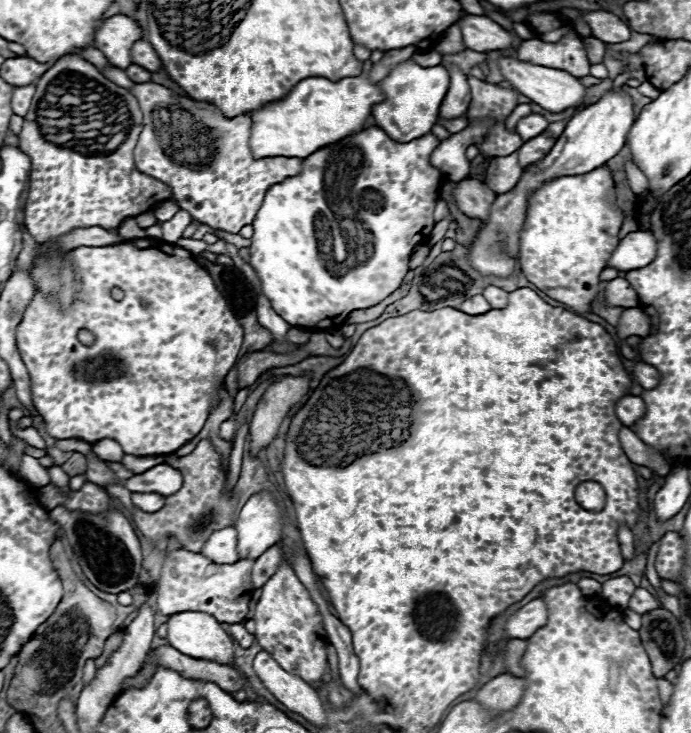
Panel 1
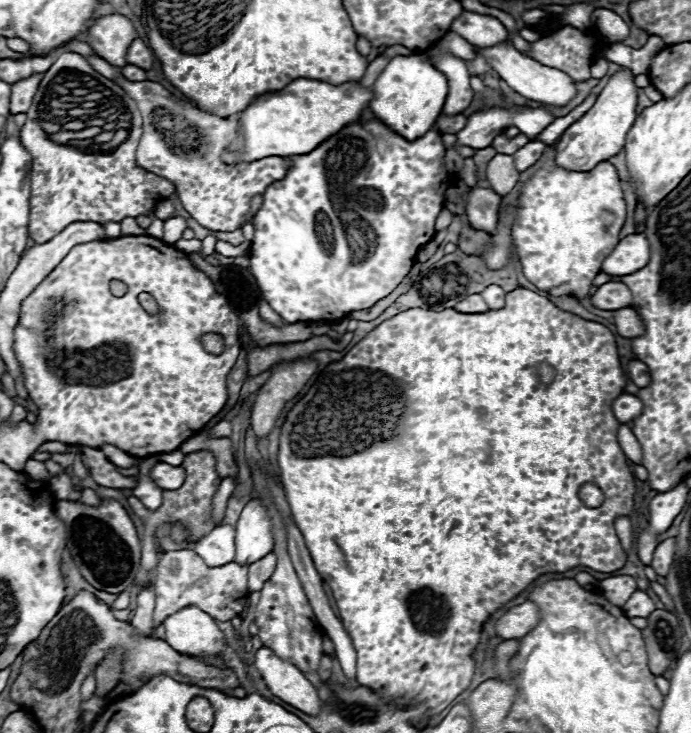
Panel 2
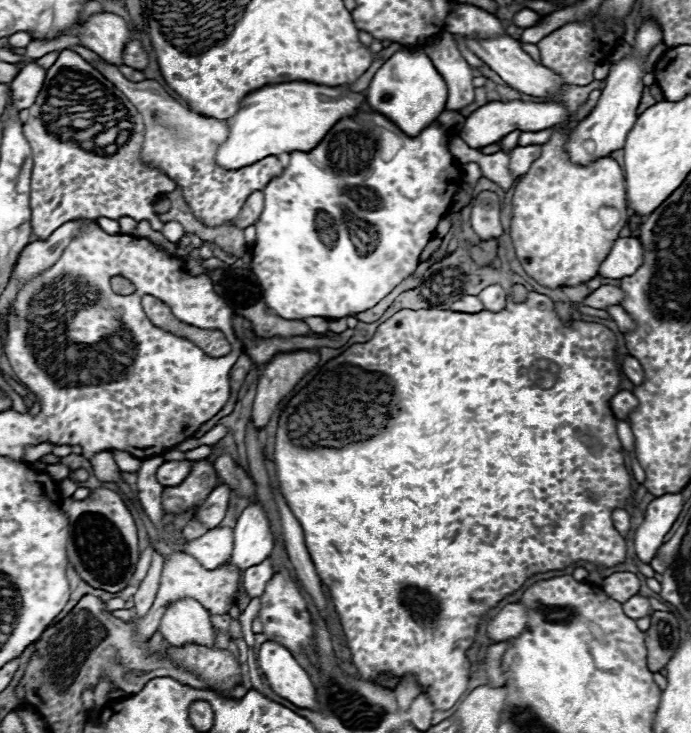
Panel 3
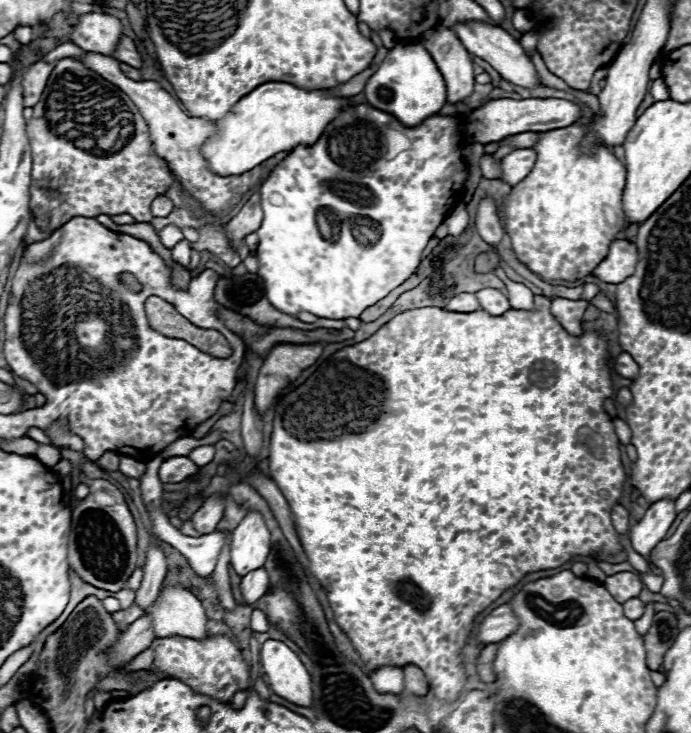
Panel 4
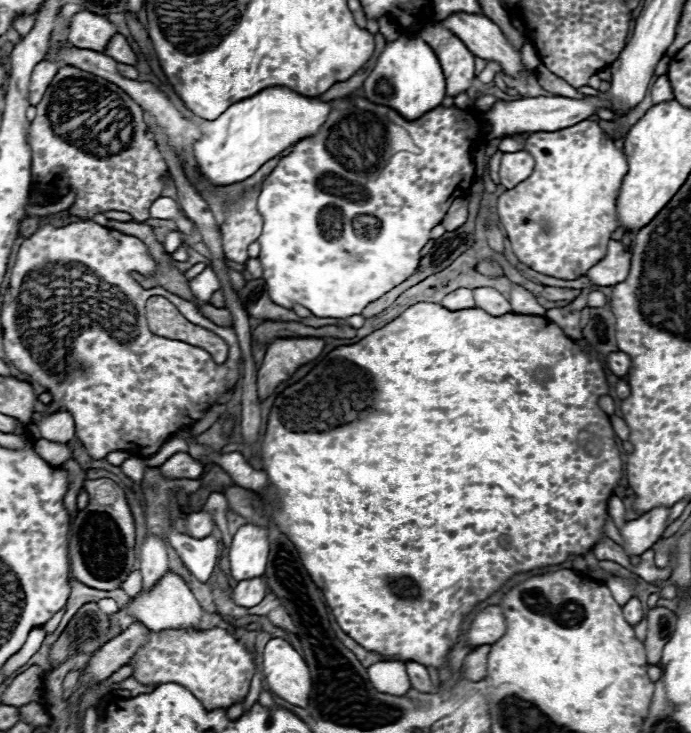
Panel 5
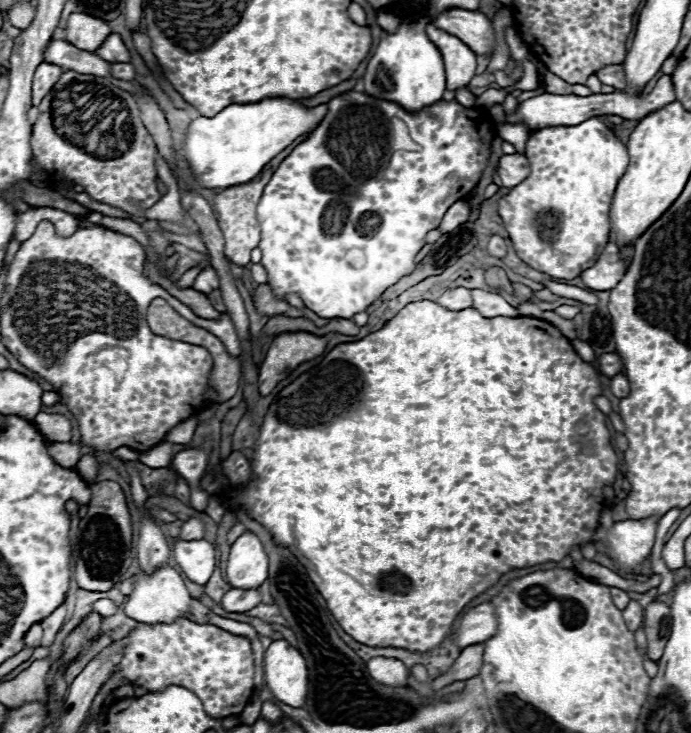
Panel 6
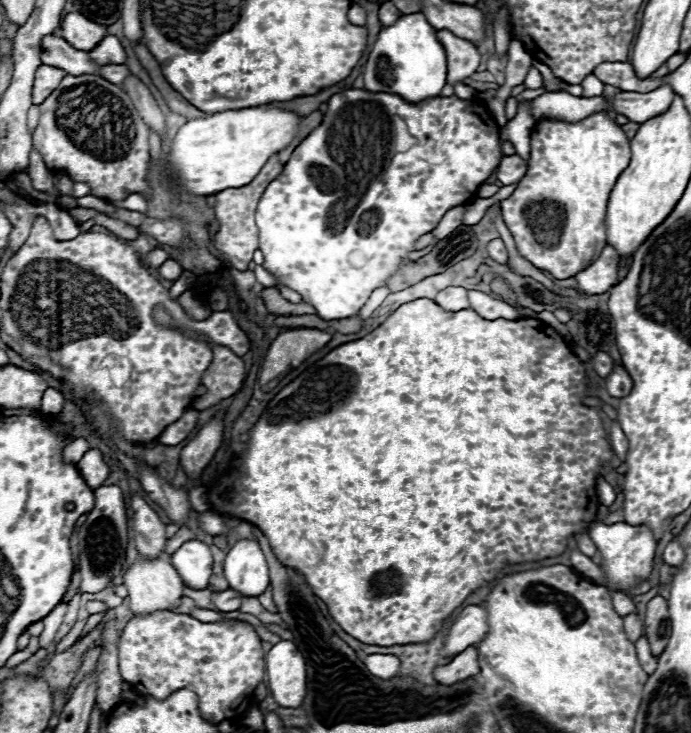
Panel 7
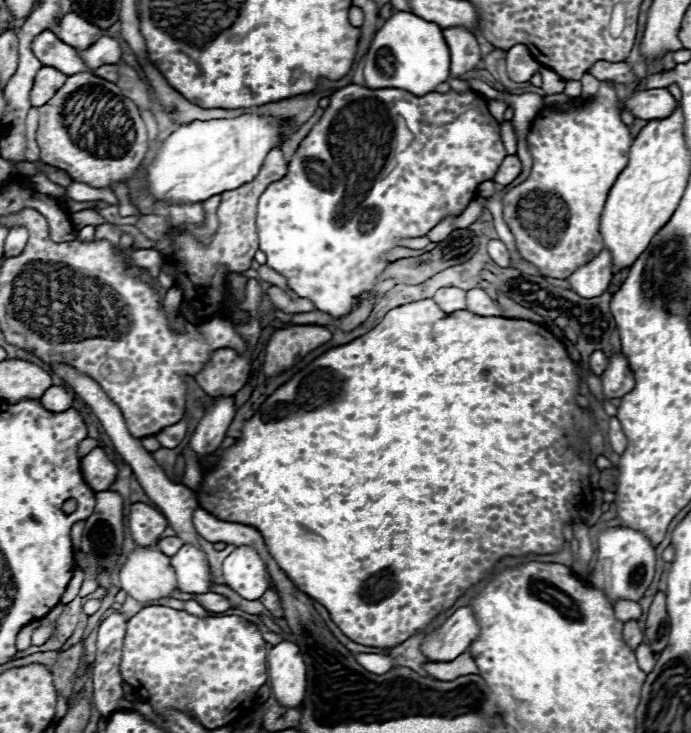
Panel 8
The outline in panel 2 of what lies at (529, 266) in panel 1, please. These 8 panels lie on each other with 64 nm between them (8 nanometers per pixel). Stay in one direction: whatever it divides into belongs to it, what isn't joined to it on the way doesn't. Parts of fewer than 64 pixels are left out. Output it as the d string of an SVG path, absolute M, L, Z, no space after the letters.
M548 146L540 158L540 170L520 190L518 218L512 230L516 254L520 258L524 276L534 286L546 290L552 296L568 296L574 300L584 300L590 296L592 282L598 276L604 258L614 250L614 246L620 240L618 234L626 218L626 204L622 198L616 168L610 162L600 162L596 168L588 172L568 172L556 168L552 158L554 146Z

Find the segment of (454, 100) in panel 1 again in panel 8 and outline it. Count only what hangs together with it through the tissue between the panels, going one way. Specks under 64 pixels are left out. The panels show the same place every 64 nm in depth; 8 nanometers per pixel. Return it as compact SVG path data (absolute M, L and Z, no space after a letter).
M444 28L442 34L450 48L450 78L462 78L480 62L476 36L464 28Z

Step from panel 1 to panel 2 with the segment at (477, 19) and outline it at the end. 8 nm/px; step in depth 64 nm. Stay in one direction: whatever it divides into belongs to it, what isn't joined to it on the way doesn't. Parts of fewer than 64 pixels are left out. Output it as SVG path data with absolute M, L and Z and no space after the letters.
M466 10L452 22L450 30L458 32L464 40L468 40L472 46L478 48L496 46L508 40L506 28L496 18L476 12L466 12Z

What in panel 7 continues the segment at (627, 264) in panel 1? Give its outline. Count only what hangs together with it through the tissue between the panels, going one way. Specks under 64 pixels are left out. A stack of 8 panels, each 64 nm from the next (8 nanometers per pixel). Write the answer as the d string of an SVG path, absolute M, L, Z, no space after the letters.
M606 246L594 264L574 276L578 280L578 290L582 294L602 294L608 292L618 282L618 254L612 246Z

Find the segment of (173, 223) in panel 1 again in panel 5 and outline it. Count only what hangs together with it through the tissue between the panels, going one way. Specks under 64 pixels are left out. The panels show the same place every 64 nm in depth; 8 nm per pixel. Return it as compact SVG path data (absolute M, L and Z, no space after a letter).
M172 230L172 232L166 234L166 238L164 238L164 248L166 248L166 252L172 254L180 244L182 244L182 234L180 234L178 230Z

